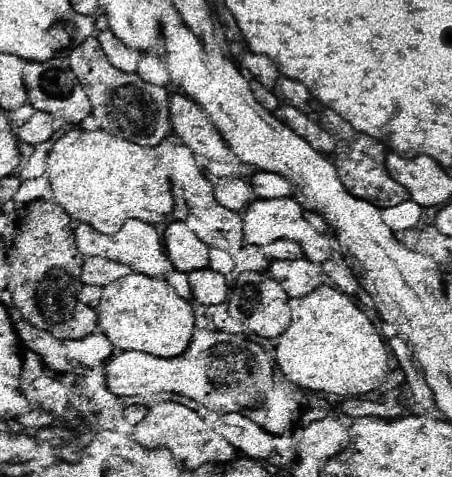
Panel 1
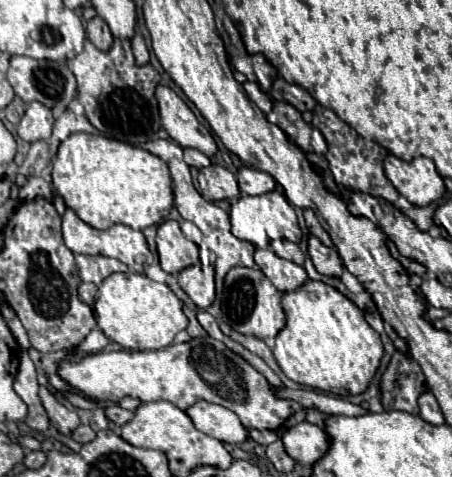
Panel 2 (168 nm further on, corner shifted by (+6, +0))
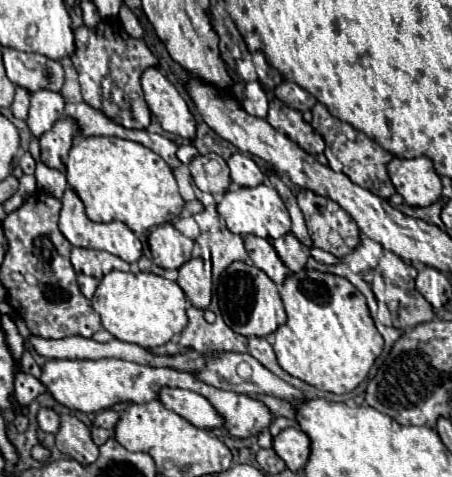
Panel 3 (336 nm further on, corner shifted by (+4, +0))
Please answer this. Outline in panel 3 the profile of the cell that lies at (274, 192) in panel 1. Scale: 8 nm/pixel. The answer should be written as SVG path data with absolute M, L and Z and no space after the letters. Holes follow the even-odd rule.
M234 153L228 159L228 167L230 167L232 181L240 187L256 187L256 185L262 185L266 179L260 167L244 153Z

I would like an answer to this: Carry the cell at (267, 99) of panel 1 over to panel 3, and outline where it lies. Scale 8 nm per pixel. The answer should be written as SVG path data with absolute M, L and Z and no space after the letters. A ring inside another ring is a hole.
M258 81L246 83L246 89L244 89L244 109L250 115L254 115L254 117L266 119L268 99L266 99L266 93L264 93L264 89L262 89L262 85Z

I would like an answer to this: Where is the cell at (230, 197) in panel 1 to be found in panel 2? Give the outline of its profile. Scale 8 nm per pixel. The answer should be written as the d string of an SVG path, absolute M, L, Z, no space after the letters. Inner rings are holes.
M210 165L198 169L198 189L204 199L208 201L220 201L220 199L236 199L240 195L236 177L220 167L220 165Z

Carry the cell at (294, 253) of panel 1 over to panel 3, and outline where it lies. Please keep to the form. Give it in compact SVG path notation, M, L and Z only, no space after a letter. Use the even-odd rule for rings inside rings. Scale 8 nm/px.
M292 233L276 239L274 241L274 247L276 247L276 253L280 255L280 259L288 265L288 269L292 273L298 273L298 271L302 271L306 267L308 253L304 251L302 243Z

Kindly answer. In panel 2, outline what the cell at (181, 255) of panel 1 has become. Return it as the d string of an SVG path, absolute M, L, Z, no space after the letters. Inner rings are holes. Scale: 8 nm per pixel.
M164 221L157 228L156 249L160 267L166 273L180 273L198 263L198 245L188 241L176 221Z

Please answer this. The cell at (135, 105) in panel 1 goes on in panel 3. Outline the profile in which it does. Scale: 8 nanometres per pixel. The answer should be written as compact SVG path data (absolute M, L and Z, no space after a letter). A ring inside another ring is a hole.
M98 25L96 29L80 27L76 29L72 63L78 73L82 97L88 105L100 109L110 121L116 121L126 129L148 129L152 113L146 105L140 77L146 69L158 67L158 59L150 53L144 39L134 39L128 33L122 33L122 27L112 25Z

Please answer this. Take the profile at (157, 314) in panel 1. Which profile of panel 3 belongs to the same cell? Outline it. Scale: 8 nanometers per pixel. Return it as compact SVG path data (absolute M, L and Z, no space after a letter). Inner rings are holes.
M110 271L98 285L92 307L102 317L102 327L116 339L154 349L172 341L188 325L186 317L186 295L178 283L158 277L154 273L122 273Z

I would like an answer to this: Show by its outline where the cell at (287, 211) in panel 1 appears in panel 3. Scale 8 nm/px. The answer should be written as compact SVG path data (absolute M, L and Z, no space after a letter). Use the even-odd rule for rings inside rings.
M258 185L258 187L240 187L236 191L228 191L224 193L224 199L218 203L218 213L224 219L226 227L232 233L238 233L242 237L246 235L256 235L256 237L268 237L268 239L278 239L280 235L288 235L290 233L290 215L288 209L284 205L284 201L280 199L280 195L276 193L274 187L270 185Z

